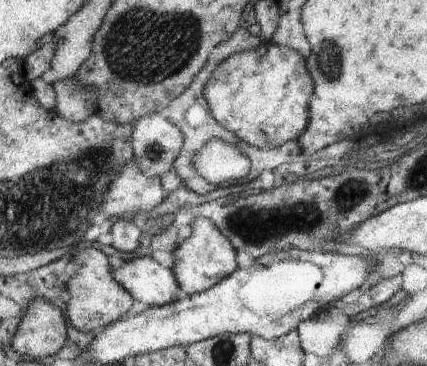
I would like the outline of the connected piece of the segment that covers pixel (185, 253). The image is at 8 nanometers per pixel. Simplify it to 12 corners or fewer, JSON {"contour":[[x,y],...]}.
{"contour":[[196,217],[173,250],[181,290],[193,296],[237,269],[237,251]]}

